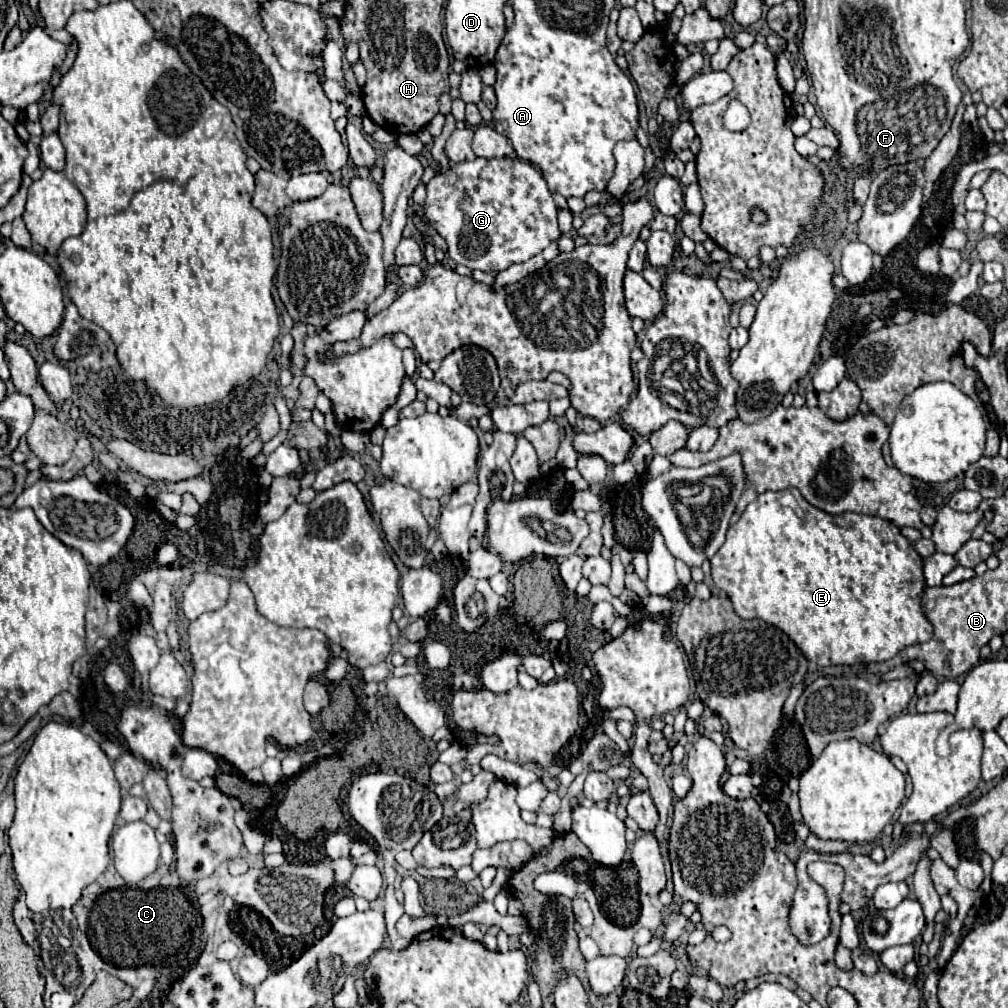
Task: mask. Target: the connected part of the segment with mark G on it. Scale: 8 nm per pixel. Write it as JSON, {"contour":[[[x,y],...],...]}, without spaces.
{"contour":[[[480,159],[464,161],[452,165],[446,173],[432,177],[426,187],[428,195],[424,199],[424,209],[430,225],[448,241],[448,255],[470,269],[480,271],[502,271],[514,263],[522,263],[534,257],[538,251],[546,249],[552,241],[560,237],[552,193],[546,187],[542,173],[520,159]]]}

